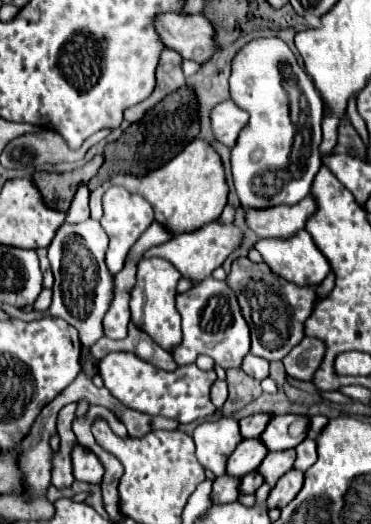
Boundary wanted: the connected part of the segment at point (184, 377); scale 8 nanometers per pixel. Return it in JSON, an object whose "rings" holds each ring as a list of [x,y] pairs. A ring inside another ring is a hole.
{"rings":[[[111,353],[101,359],[101,377],[105,387],[129,409],[147,413],[147,415],[161,415],[175,419],[179,423],[191,423],[215,413],[213,403],[209,401],[209,387],[217,379],[215,371],[201,371],[195,363],[177,367],[177,371],[159,371],[153,365],[137,359],[133,353]]]}

